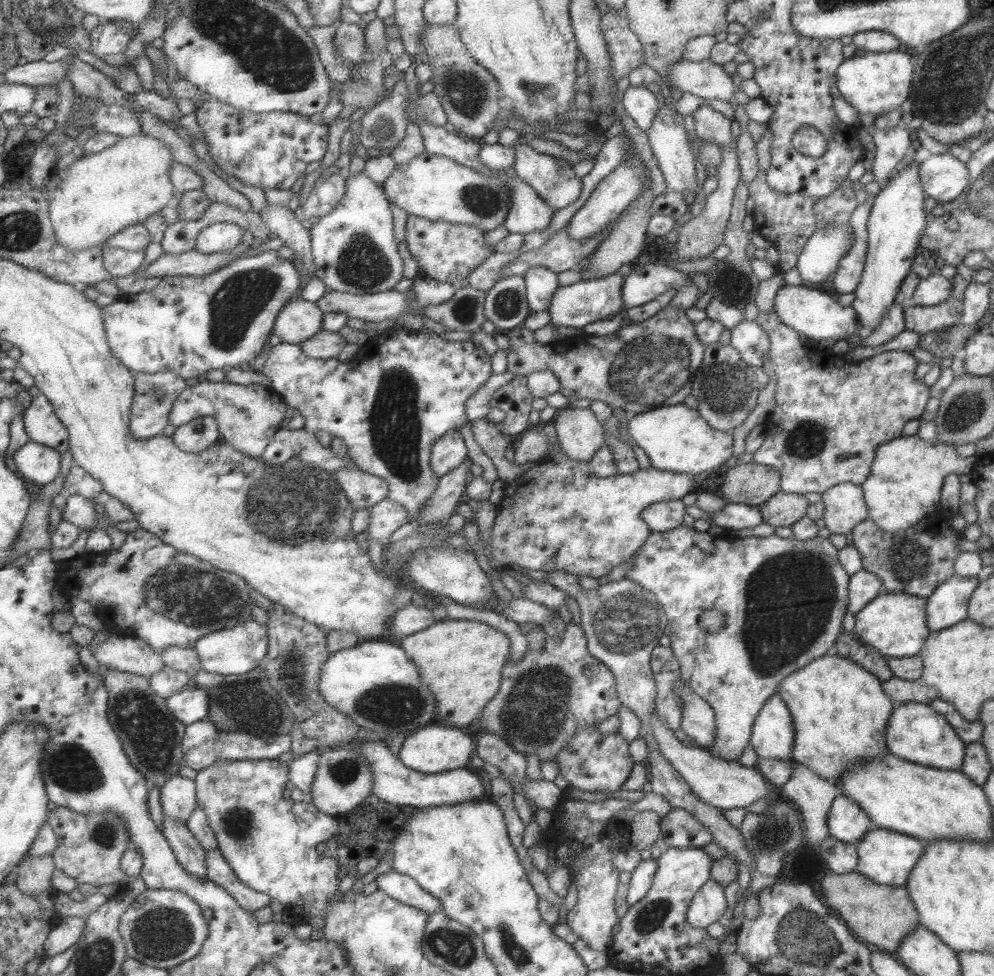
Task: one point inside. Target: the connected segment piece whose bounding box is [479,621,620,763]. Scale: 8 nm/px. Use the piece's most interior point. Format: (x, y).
(576, 691)

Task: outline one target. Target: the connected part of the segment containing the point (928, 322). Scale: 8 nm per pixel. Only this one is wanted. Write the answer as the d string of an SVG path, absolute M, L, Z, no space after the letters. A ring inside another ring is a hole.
M955 273L952 277L952 293L945 302L935 306L903 306L904 328L918 335L947 330L960 320L964 289L969 282Z

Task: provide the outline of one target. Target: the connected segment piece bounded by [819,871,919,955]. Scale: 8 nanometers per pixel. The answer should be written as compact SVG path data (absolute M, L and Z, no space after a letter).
M857 871L847 874L825 874L819 882L825 904L833 908L855 936L872 949L890 954L896 952L900 940L919 925L918 914L907 889L875 883Z

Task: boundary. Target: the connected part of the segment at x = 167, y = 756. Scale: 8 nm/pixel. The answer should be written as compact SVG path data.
M109 666L102 667L102 671L109 691L109 720L120 733L125 752L149 782L162 788L179 774L184 764L184 738L188 725L171 712L167 699L155 692L149 677L122 672Z

